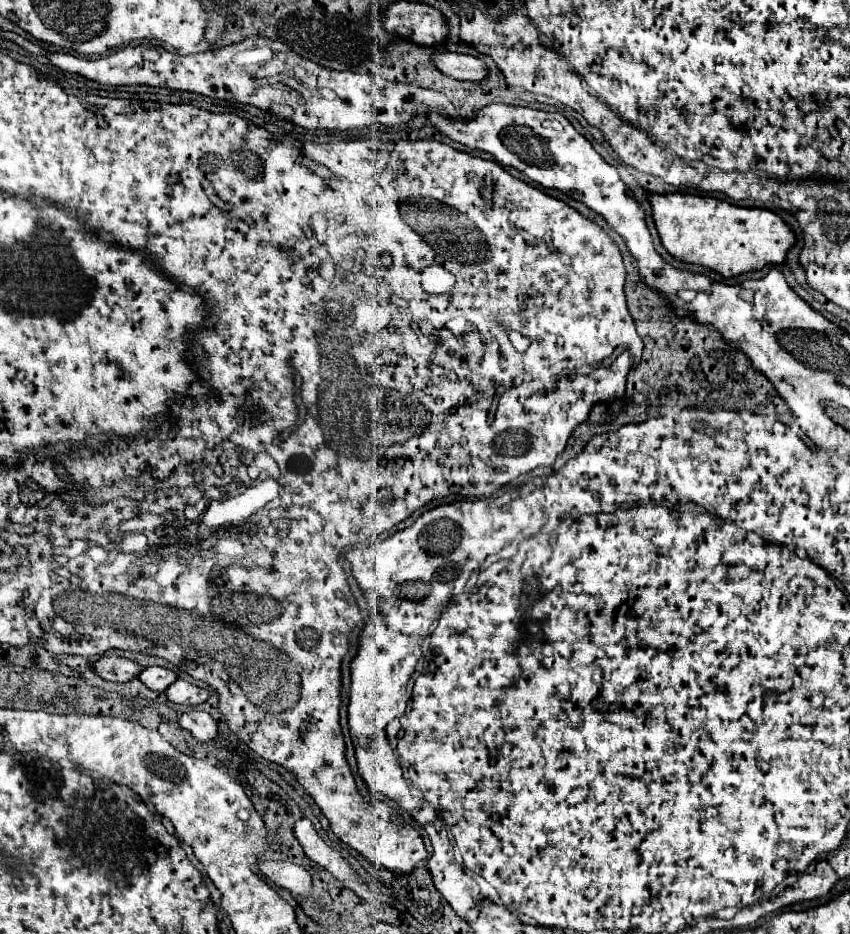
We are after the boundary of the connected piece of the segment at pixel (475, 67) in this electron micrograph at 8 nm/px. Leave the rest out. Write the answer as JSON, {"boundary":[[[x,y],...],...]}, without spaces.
{"boundary":[[[439,51],[433,57],[433,63],[439,71],[443,71],[445,75],[451,75],[453,79],[459,79],[459,81],[483,81],[489,75],[485,63],[473,55]]]}

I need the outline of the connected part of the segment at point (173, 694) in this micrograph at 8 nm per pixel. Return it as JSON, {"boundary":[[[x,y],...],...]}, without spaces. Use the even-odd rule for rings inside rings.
{"boundary":[[[177,679],[165,693],[167,693],[169,701],[191,705],[191,707],[201,705],[201,703],[205,703],[209,699],[209,691],[207,689],[197,687],[193,683],[189,683],[189,681],[183,681],[183,679]]]}

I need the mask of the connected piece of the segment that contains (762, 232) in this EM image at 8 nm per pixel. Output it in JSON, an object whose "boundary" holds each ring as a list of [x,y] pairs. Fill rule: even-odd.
{"boundary":[[[683,193],[649,195],[649,201],[663,247],[673,257],[709,267],[727,279],[749,271],[761,271],[765,265],[785,263],[787,253],[797,241],[793,229],[769,209],[737,207],[713,197]]]}

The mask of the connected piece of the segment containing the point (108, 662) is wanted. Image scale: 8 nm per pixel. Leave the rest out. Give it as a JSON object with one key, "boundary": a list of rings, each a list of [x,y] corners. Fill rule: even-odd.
{"boundary":[[[103,655],[95,665],[95,673],[103,677],[105,681],[131,681],[143,671],[143,665],[139,665],[133,659],[117,657],[117,655]]]}

